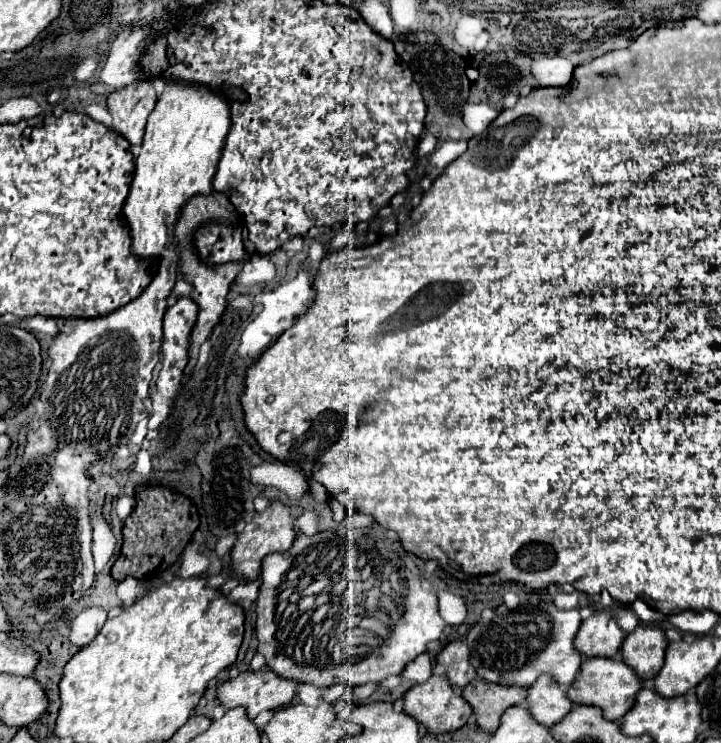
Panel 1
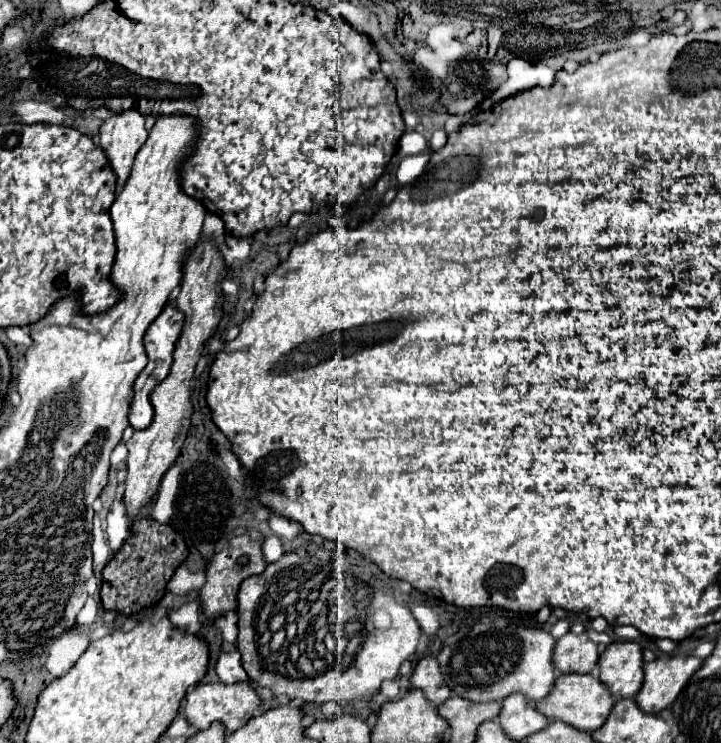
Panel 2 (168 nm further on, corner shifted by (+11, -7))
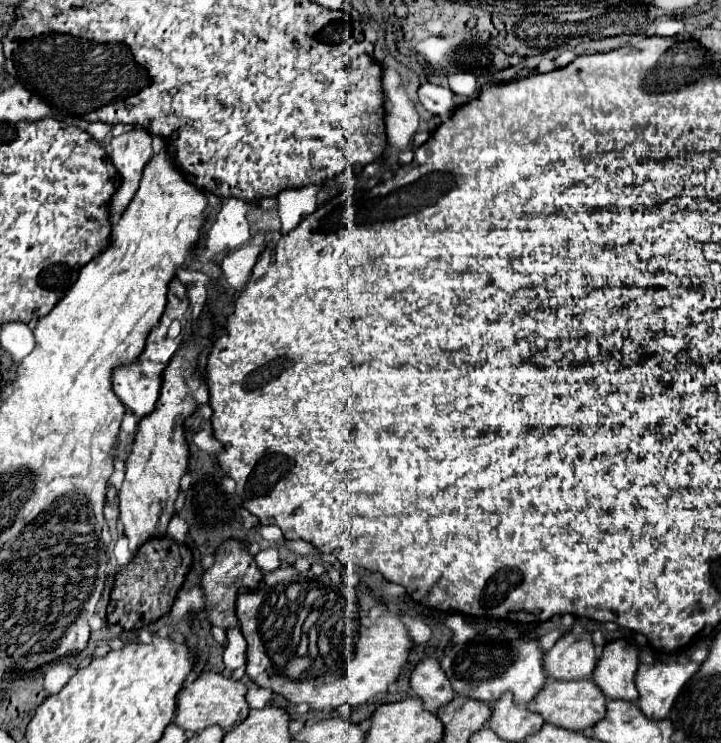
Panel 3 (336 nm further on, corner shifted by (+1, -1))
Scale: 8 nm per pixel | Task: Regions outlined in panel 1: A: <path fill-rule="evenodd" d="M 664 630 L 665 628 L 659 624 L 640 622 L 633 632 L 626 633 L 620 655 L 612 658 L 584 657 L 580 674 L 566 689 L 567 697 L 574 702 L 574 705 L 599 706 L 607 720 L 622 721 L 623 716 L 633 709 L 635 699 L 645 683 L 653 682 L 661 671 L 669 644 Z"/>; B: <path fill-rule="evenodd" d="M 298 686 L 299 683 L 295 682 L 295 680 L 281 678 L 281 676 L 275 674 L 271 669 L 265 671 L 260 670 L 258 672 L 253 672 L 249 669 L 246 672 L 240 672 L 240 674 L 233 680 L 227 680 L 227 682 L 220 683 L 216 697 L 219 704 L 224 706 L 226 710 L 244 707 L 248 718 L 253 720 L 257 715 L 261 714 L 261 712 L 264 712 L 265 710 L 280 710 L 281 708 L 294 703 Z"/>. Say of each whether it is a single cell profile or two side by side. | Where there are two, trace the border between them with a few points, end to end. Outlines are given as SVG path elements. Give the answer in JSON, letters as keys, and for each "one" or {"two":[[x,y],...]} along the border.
{"A":{"two":[[620,655],[632,669],[645,682]]},"B":"one"}

